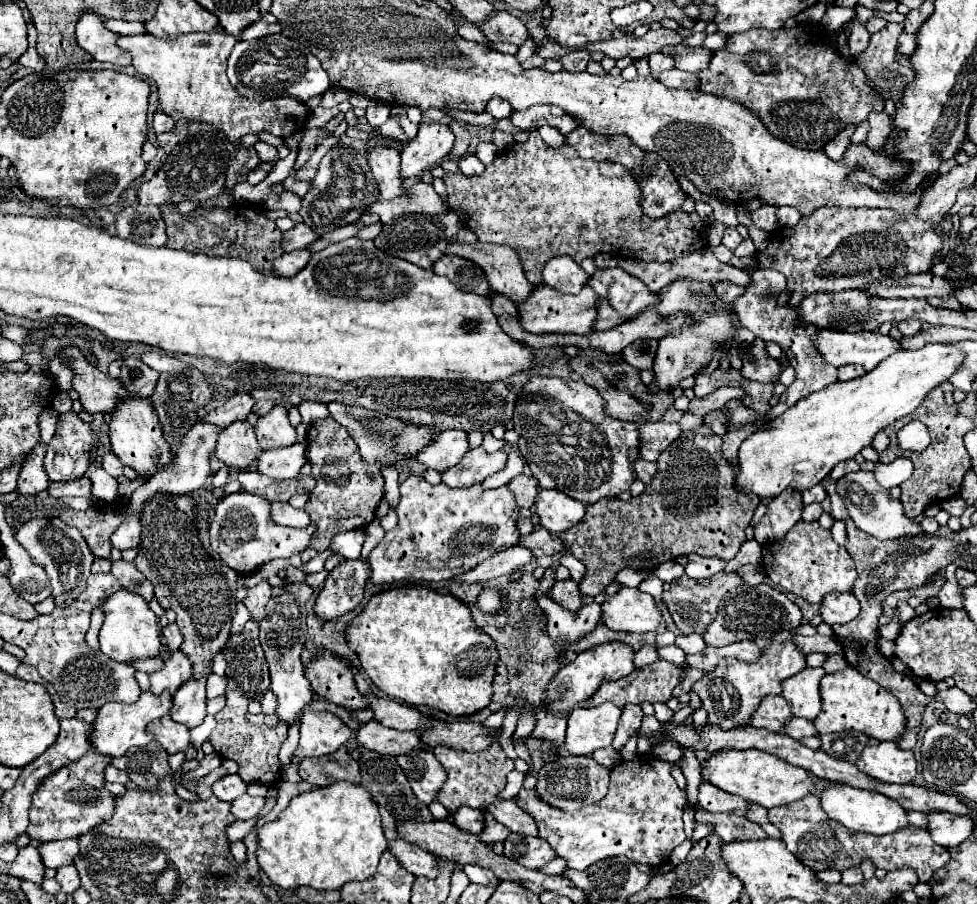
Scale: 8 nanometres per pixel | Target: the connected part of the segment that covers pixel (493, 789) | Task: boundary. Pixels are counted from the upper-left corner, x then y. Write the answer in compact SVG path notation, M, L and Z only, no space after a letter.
M437 745L433 749L433 755L439 759L441 767L447 771L447 781L441 787L437 799L443 803L443 807L453 815L459 807L467 805L473 809L487 809L497 795L505 787L505 777L509 771L513 771L513 761L505 755L505 751L499 745L491 745L485 751L479 753L467 753L467 751L455 751L445 745Z

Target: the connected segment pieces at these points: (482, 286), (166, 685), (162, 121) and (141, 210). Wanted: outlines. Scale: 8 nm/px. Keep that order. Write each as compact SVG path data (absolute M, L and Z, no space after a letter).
M443 255L439 261L435 261L433 273L447 277L451 283L457 285L457 289L471 291L477 295L489 293L489 285L487 285L483 269L469 259L455 257L455 255Z
M175 651L169 659L165 659L165 667L151 675L151 691L155 695L169 691L171 695L179 689L179 685L191 679L191 661L183 657L181 651Z
M161 109L155 111L155 115L153 115L153 129L155 129L155 133L167 133L167 131L173 129L173 125L175 125L175 121L169 115L165 115Z
M135 205L127 207L117 215L117 235L139 245L163 247L165 221L157 205Z

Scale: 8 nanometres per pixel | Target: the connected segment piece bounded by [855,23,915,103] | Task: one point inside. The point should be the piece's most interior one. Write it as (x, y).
(886, 71)

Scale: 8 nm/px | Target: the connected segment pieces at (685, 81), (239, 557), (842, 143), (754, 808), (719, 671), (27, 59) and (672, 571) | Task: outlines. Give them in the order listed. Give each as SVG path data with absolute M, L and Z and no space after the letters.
M669 69L667 73L661 73L659 81L665 87L673 87L673 89L699 89L699 75L679 69Z
M231 493L217 505L219 507L215 507L215 515L209 527L211 549L225 561L225 565L235 569L239 575L249 575L273 559L289 559L293 555L301 555L315 535L315 525L303 529L277 525L269 513L271 503L265 497L253 493Z
M847 125L847 129L843 129L843 133L839 133L835 139L831 139L827 145L825 145L825 151L827 151L827 157L831 157L833 161L839 161L845 153L845 149L849 147L849 137L853 135L855 131L855 125Z
M749 805L749 809L747 809L745 817L747 817L749 821L755 821L757 825L761 825L769 837L779 839L779 835L781 835L781 833L779 833L779 829L777 829L777 827L773 827L773 823L767 819L767 809L763 809L761 805Z
M793 641L771 643L769 647L763 649L763 657L759 657L759 661L747 663L747 661L735 661L733 657L721 661L715 671L705 673L693 685L693 691L699 695L703 709L707 709L709 713L707 723L717 723L721 729L743 727L749 723L749 717L757 709L759 701L765 695L779 695L783 679L799 673L801 669L805 669L805 655Z
M29 43L29 49L21 55L19 63L21 63L23 67L33 69L33 71L43 71L43 69L45 69L45 61L43 61L43 59L39 57L39 53L35 51L35 43Z
M665 561L665 563L659 565L653 573L655 573L655 577L659 577L663 583L671 583L673 579L681 577L681 575L685 573L685 569L683 569L683 565L679 565L677 561Z

